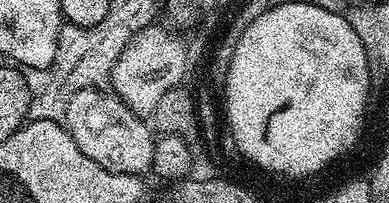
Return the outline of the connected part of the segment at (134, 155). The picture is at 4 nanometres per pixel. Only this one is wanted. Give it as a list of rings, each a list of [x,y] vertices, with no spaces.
[[[99,86],[82,89],[70,100],[63,125],[70,137],[74,137],[74,145],[78,145],[90,161],[98,161],[102,169],[110,169],[110,173],[144,175],[151,172],[156,144],[153,128],[149,124],[148,128],[144,124],[147,122],[111,90],[102,90]]]

